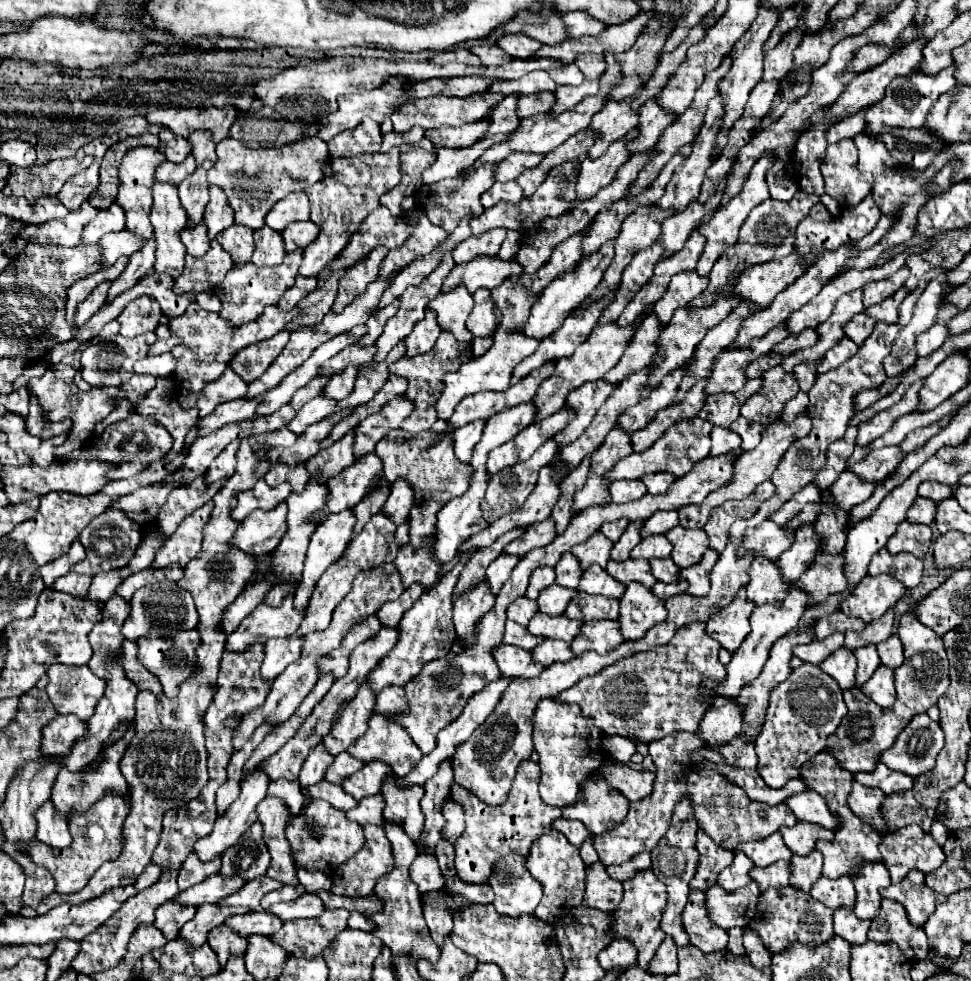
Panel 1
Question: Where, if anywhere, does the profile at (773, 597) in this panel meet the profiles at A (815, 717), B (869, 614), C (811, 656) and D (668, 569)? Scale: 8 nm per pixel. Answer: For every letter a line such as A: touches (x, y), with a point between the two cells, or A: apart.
A: apart
B: apart
C: apart
D: apart

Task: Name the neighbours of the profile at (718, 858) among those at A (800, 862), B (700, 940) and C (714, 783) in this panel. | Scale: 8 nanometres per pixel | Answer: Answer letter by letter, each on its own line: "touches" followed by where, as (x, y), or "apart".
A: apart
B: touches (698, 890)
C: touches (715, 841)

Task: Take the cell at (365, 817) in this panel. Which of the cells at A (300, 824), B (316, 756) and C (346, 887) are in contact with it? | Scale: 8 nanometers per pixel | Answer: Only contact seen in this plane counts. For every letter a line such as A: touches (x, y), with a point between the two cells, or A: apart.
A: touches (353, 820)
B: apart
C: touches (372, 824)

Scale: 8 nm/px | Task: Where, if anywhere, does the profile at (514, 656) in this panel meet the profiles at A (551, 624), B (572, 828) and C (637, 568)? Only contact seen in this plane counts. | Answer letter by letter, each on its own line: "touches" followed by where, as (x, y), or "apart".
A: apart
B: apart
C: apart

